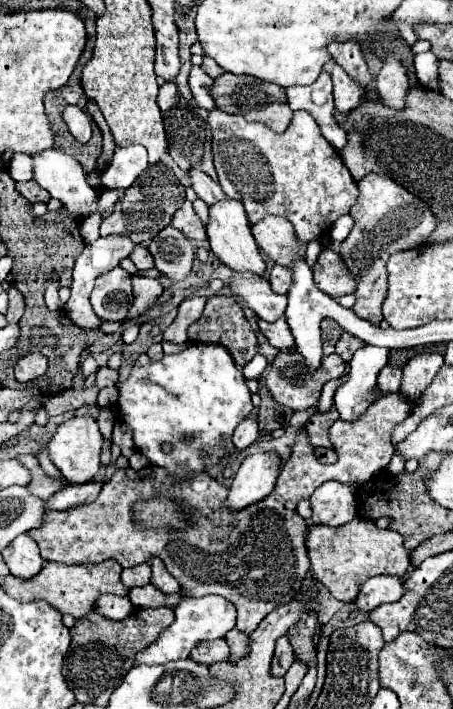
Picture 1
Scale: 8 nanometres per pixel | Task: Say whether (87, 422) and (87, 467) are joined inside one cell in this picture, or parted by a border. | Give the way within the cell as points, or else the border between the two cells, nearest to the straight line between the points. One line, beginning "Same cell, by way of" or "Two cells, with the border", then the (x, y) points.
Same cell, by way of (84, 435)

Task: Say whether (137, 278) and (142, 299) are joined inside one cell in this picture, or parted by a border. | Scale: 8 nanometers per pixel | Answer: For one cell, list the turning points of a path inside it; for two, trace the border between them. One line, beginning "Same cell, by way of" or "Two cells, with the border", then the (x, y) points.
Same cell, by way of (143, 289)

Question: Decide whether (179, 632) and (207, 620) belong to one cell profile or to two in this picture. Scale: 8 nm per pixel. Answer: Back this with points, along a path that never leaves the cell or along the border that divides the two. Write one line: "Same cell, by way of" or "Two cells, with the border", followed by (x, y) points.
Same cell, by way of (194, 633)

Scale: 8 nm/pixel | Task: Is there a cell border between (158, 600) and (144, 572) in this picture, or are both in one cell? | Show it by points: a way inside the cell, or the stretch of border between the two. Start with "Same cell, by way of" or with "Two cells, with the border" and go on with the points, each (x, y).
Two cells, with the border (129, 590), (133, 588), (148, 586), (150, 584)

